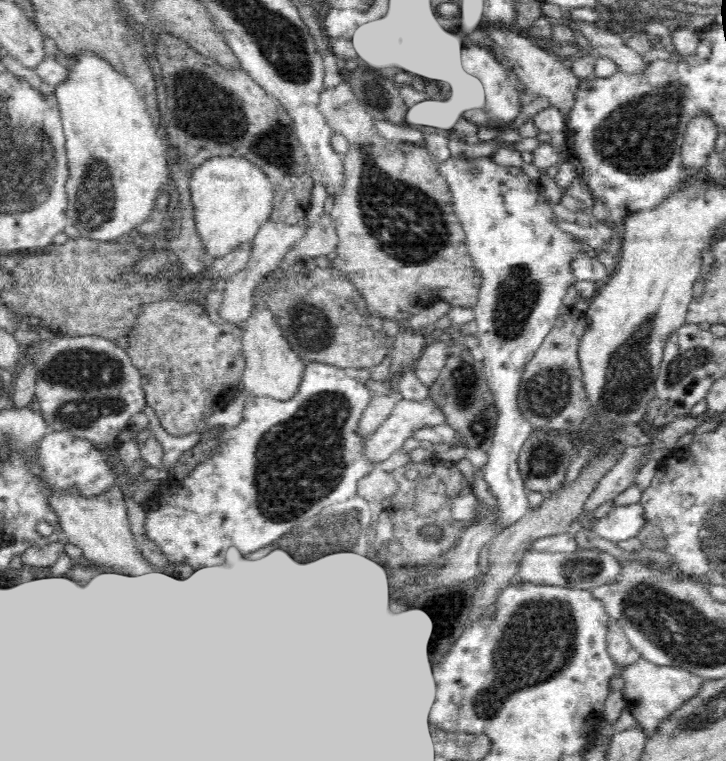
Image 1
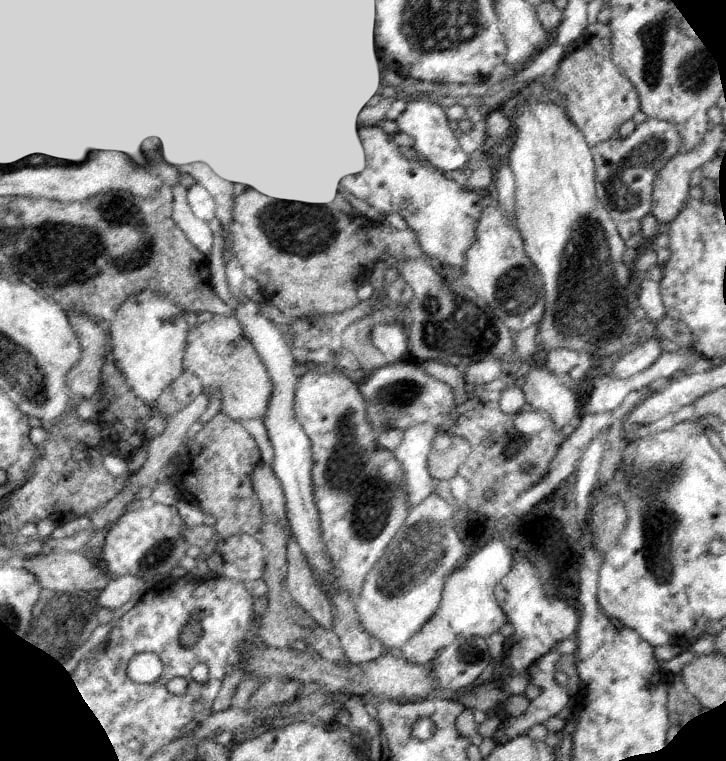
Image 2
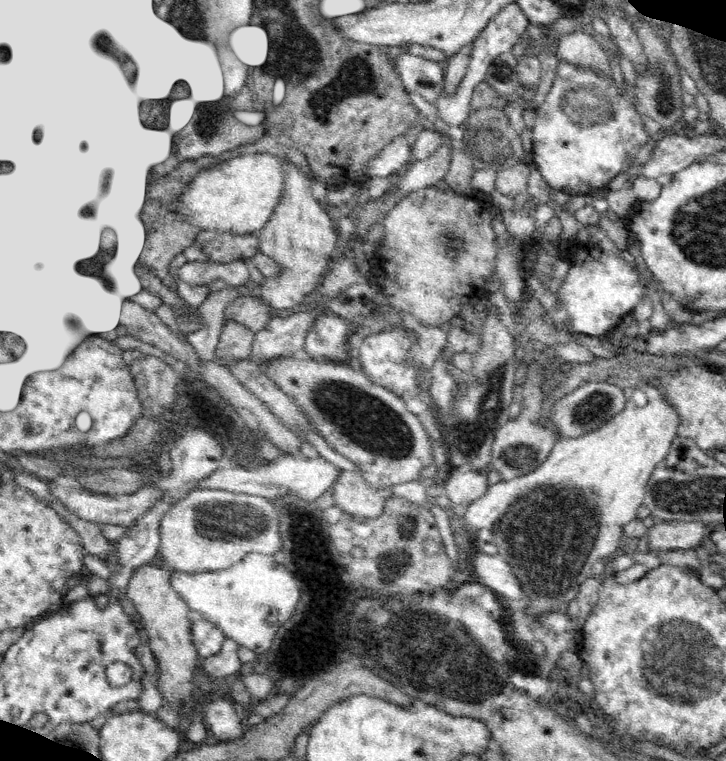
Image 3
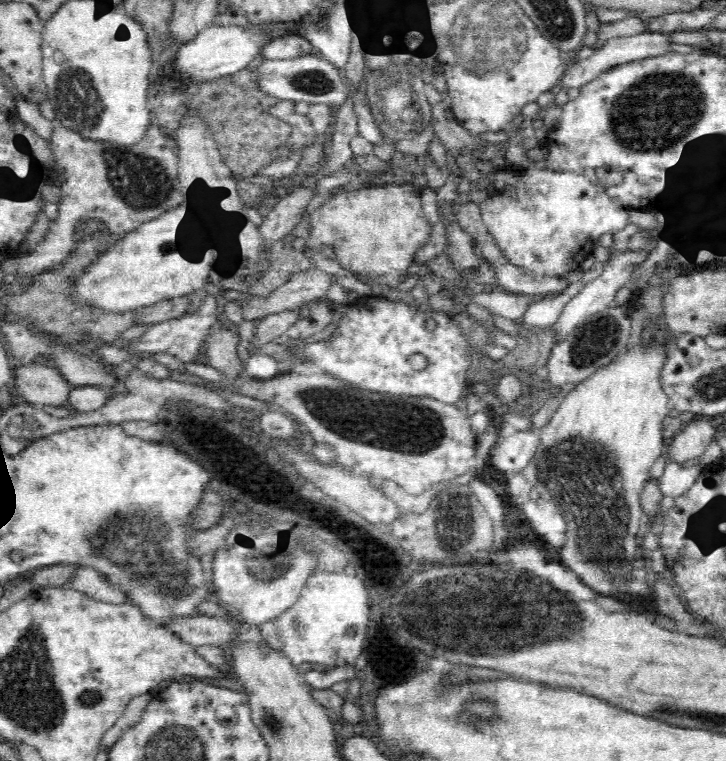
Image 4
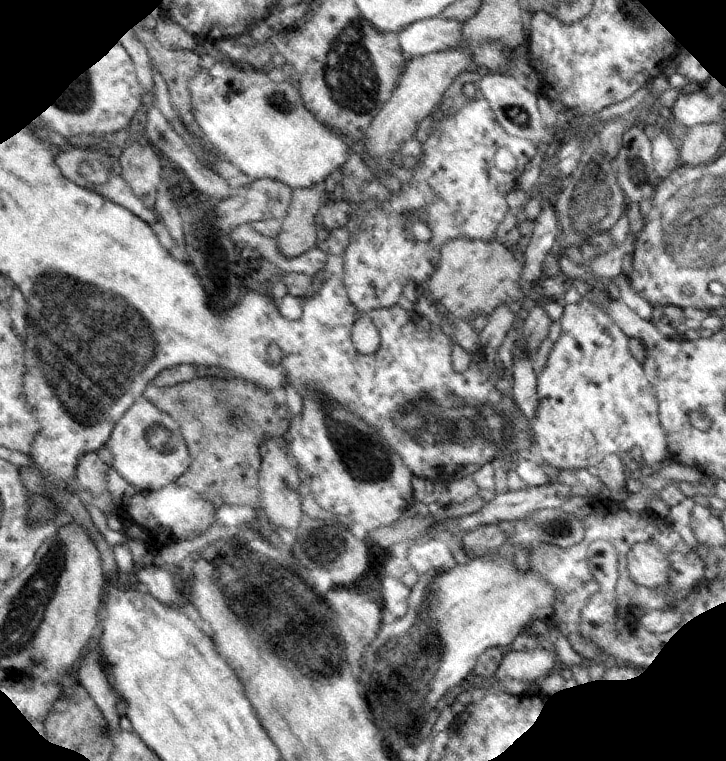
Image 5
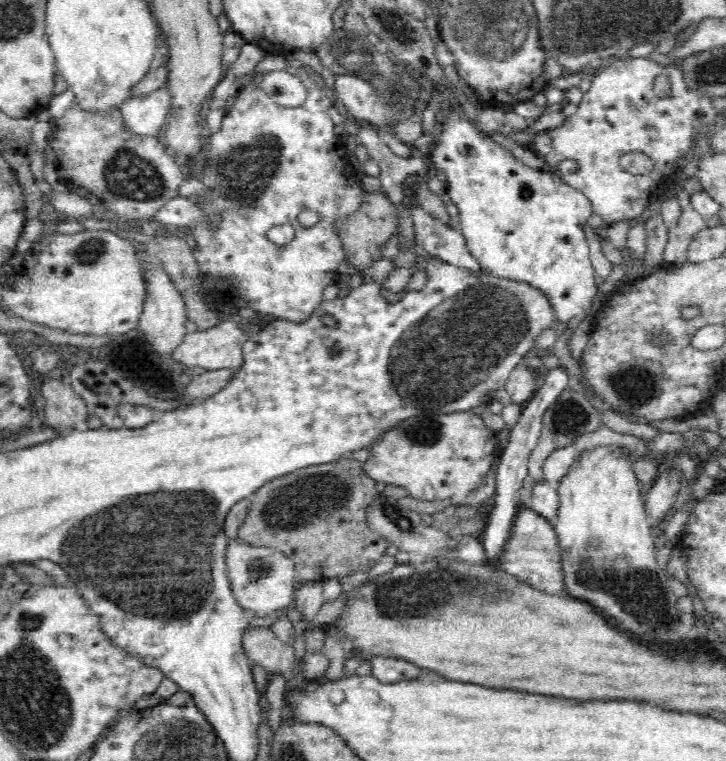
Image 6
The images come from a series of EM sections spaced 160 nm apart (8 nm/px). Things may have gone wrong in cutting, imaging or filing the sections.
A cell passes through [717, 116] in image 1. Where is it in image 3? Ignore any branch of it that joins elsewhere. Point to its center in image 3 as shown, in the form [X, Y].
[716, 235]

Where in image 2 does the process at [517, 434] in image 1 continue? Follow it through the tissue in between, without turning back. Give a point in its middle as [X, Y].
[446, 219]

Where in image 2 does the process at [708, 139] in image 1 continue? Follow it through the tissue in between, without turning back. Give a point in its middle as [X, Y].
[524, 32]

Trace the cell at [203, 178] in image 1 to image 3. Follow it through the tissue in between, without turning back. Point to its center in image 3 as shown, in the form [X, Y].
[238, 197]

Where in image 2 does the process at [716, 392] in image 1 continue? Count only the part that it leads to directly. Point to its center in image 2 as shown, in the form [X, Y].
[672, 187]

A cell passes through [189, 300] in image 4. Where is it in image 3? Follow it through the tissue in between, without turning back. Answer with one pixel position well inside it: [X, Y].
[221, 247]

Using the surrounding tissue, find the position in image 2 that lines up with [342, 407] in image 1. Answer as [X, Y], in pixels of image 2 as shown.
[362, 414]

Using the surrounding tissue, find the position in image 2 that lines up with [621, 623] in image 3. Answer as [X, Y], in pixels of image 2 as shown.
[709, 307]

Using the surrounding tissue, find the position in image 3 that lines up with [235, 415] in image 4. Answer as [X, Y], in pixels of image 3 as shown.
[231, 371]

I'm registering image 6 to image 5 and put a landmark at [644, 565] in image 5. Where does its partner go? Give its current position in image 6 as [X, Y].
[691, 307]

